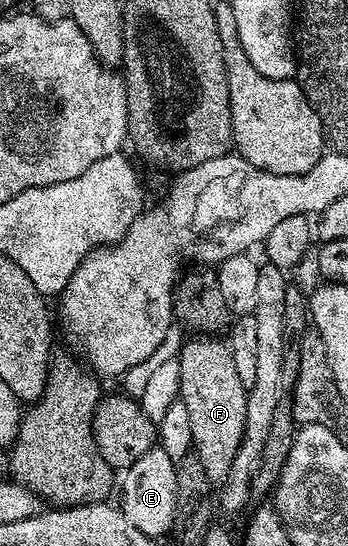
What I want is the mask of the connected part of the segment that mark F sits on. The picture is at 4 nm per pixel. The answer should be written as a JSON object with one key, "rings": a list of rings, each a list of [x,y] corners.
{"rings":[[[193,336],[176,359],[181,390],[179,401],[187,407],[191,419],[192,451],[199,456],[210,483],[220,484],[231,472],[235,452],[245,439],[248,389],[235,373],[235,360],[231,360],[228,345],[220,337]]]}

